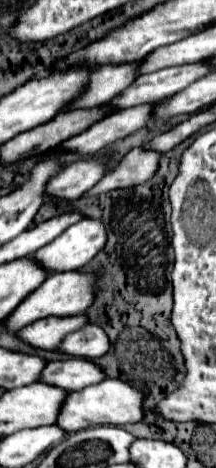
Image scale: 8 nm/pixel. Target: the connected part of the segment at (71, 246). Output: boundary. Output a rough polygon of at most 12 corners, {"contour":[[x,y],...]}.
{"contour":[[99,220],[69,226],[35,260],[49,272],[79,270],[107,244]]}

